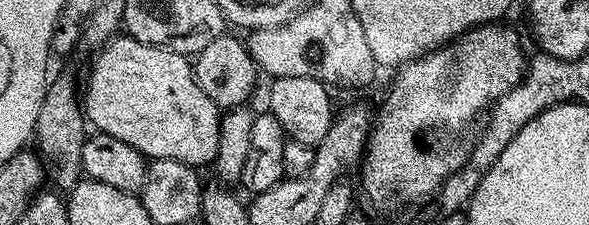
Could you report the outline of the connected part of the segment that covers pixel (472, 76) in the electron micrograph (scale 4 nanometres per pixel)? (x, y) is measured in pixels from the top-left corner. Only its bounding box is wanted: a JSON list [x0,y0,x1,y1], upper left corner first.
[361,23,528,205]

